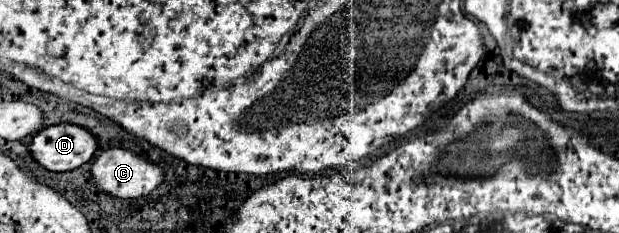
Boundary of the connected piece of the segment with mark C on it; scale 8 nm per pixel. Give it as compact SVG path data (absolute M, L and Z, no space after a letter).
M127 149L103 151L93 161L89 173L91 173L91 179L99 191L103 191L111 197L117 197L117 199L137 199L137 197L149 195L163 181L163 171L155 163L151 163L149 159L143 159L141 155L127 151Z

